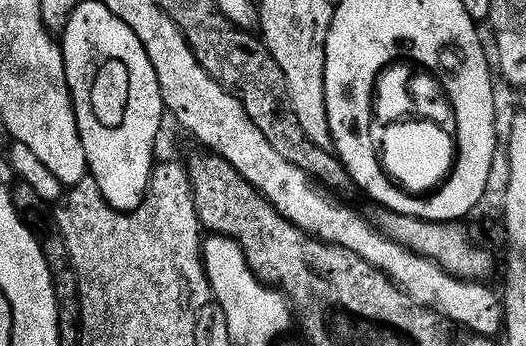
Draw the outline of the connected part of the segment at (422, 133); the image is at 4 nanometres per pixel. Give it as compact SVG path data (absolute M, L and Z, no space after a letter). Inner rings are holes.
M399 125L391 127L383 135L383 157L389 169L399 177L401 195L411 191L411 195L431 195L435 197L451 179L459 163L461 153L461 125Z

